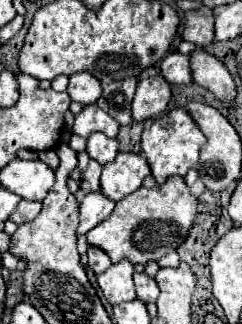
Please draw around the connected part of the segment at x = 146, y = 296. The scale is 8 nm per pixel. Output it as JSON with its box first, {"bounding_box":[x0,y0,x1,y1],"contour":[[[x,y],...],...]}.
{"bounding_box":[135,274,159,302],"contour":[[[135,274],[135,288],[137,288],[137,298],[143,302],[155,302],[159,298],[157,282],[147,274]]]}

